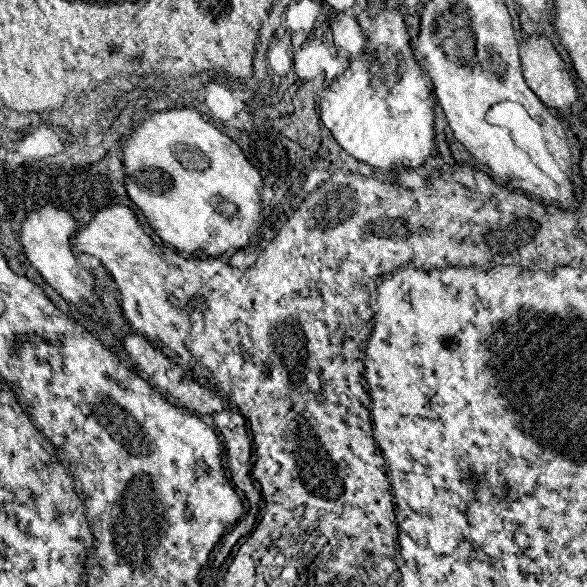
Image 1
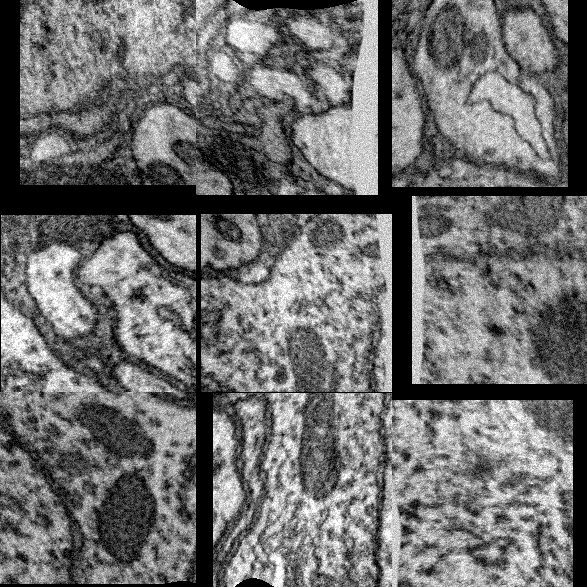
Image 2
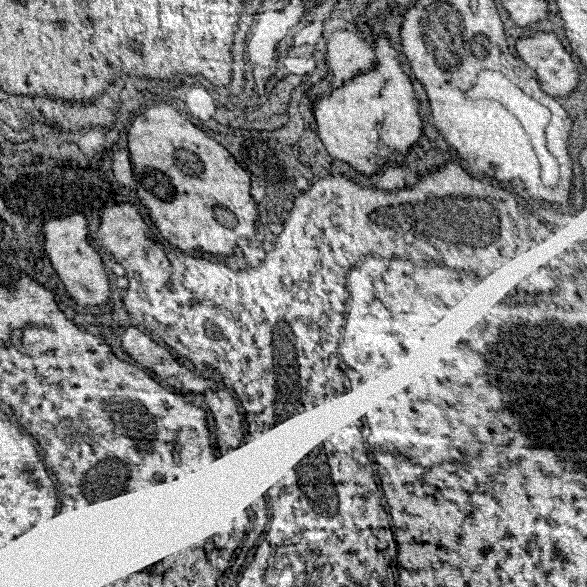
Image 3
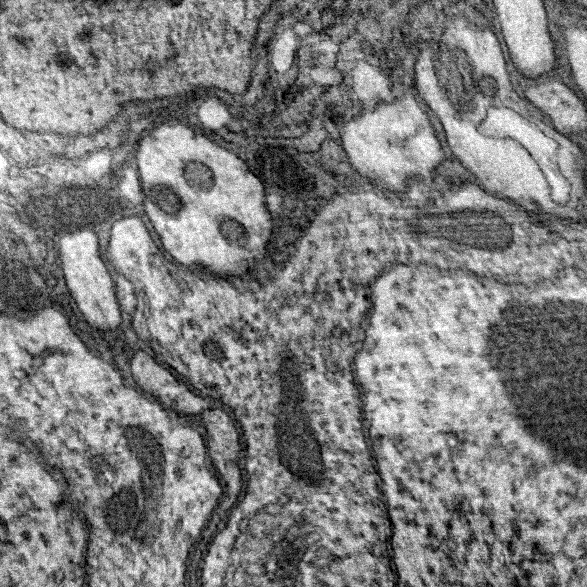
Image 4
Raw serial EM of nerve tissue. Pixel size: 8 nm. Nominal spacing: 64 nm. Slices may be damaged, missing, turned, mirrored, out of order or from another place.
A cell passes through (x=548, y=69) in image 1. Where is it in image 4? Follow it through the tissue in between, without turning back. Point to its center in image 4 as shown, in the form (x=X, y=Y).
(x=555, y=99)

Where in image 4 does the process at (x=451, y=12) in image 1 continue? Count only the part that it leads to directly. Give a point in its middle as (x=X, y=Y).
(x=456, y=83)

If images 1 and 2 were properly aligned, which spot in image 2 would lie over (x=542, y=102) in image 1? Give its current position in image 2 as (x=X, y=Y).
(x=518, y=63)

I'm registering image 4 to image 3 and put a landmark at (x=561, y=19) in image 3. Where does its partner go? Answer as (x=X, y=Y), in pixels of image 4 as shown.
(x=565, y=63)

